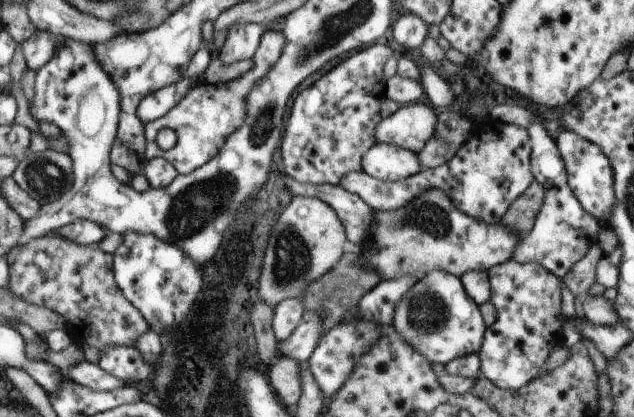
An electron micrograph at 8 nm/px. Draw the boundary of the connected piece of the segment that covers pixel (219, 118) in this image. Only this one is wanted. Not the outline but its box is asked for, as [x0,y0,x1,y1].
[147,28,286,175]

